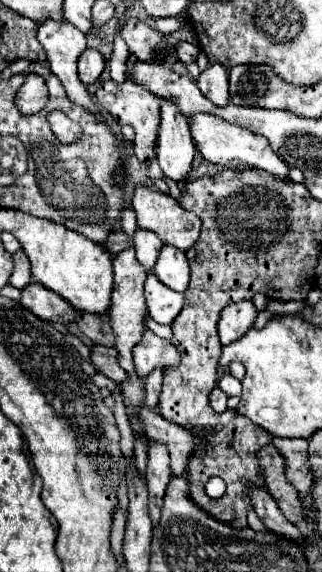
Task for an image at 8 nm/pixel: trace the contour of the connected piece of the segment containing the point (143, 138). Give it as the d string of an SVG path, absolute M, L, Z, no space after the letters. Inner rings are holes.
M112 79L104 81L98 91L94 93L98 105L108 111L118 125L130 125L136 131L134 139L134 153L140 163L150 165L152 159L156 157L156 135L158 135L158 125L160 125L160 99L154 99L144 87L138 87L136 83L130 83L126 79L124 83L114 83Z

